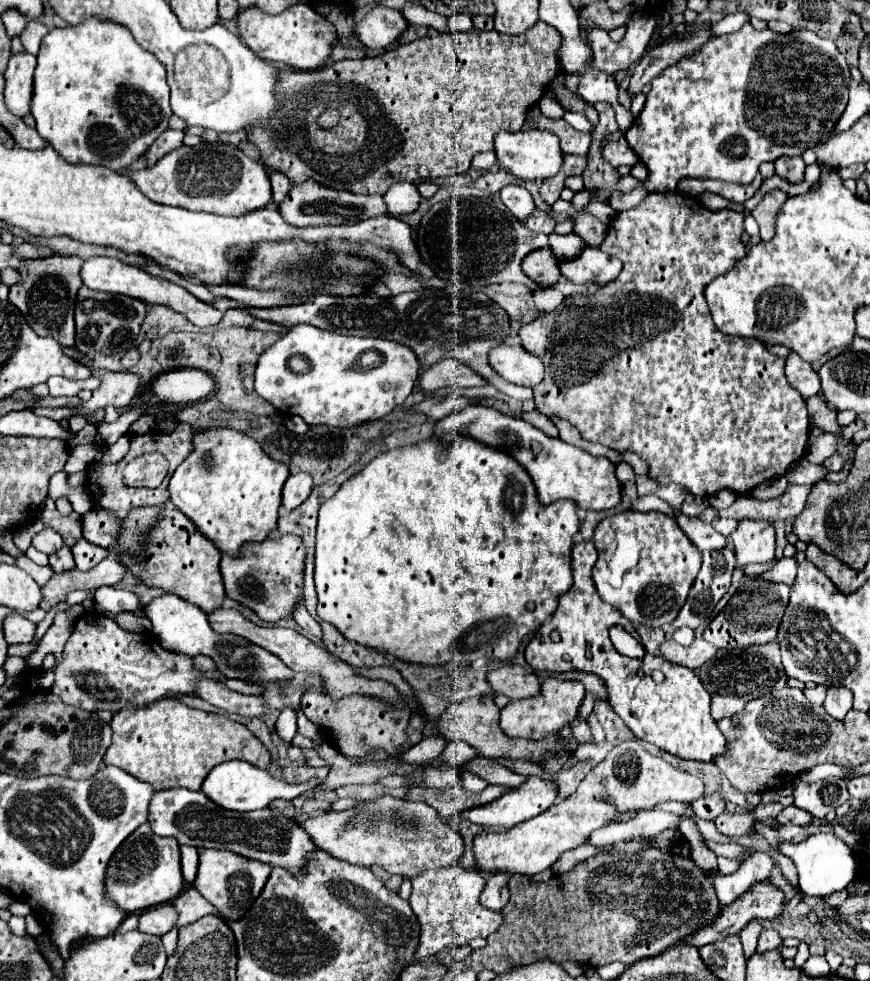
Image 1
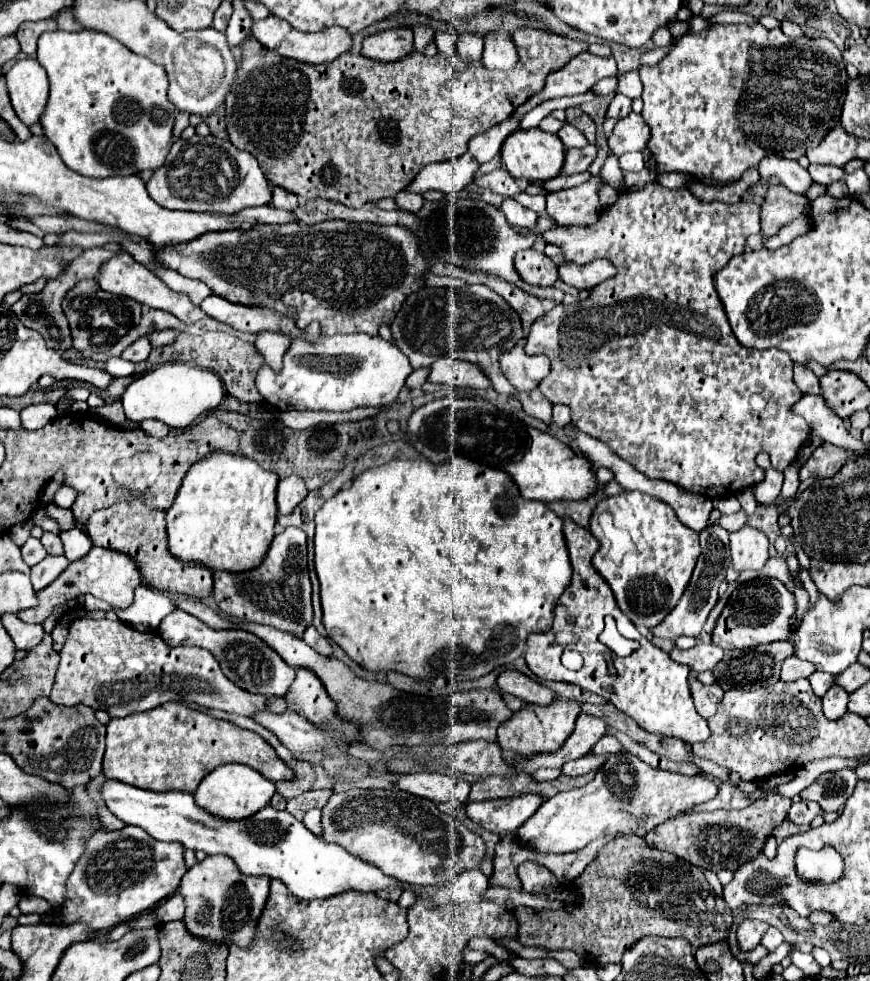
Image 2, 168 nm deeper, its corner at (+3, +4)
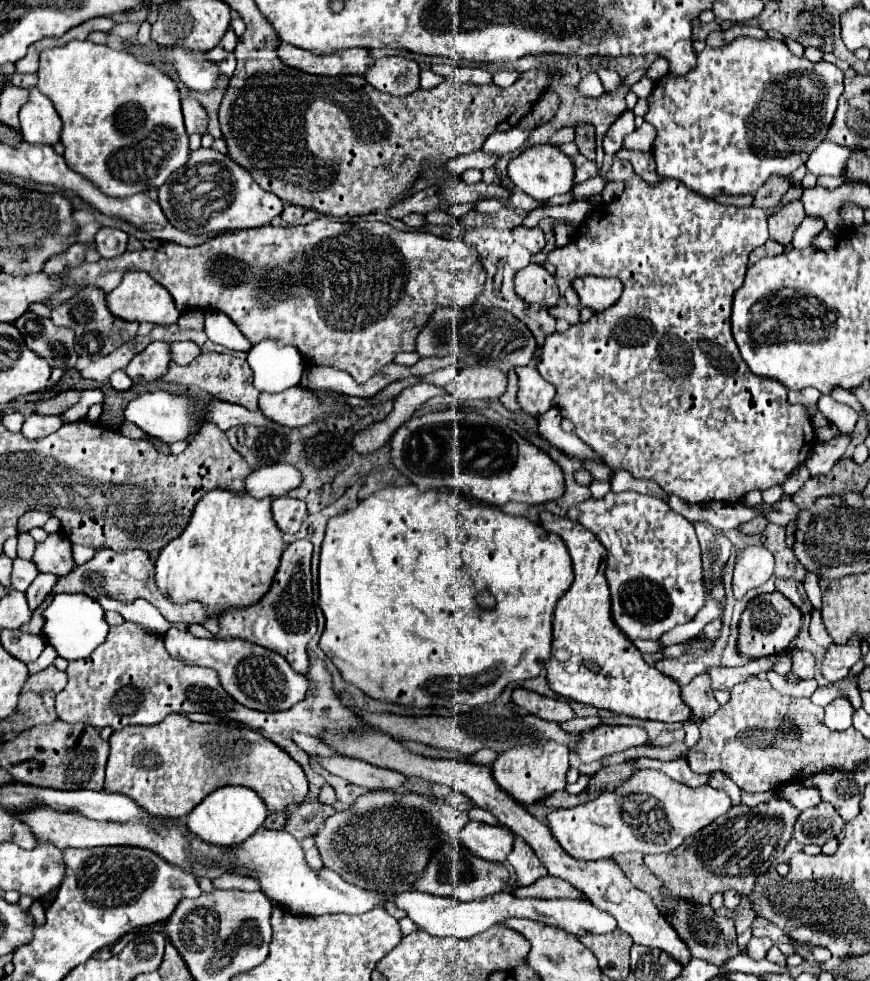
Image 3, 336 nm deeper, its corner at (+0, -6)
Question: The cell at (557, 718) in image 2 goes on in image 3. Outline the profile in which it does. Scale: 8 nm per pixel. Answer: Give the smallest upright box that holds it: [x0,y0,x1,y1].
[492,742,570,806]

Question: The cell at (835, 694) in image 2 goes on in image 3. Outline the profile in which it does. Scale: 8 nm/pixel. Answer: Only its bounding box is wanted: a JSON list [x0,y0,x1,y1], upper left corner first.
[824,698,854,730]

